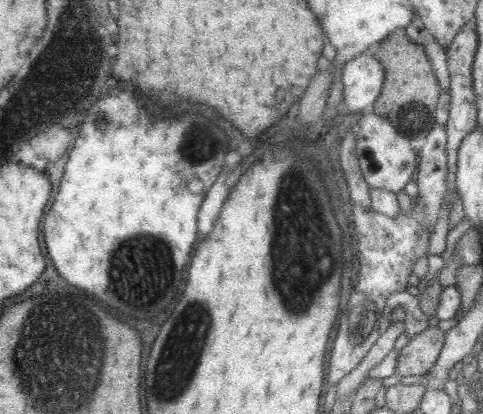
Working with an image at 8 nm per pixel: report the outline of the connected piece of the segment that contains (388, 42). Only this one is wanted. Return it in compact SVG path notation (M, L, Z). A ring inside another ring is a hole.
M403 28L391 30L376 46L369 49L371 55L381 64L384 73L383 85L380 94L372 103L370 110L383 116L395 129L408 140L425 137L428 131L435 125L433 113L440 89L435 77L435 64L426 56L423 46L411 41Z

